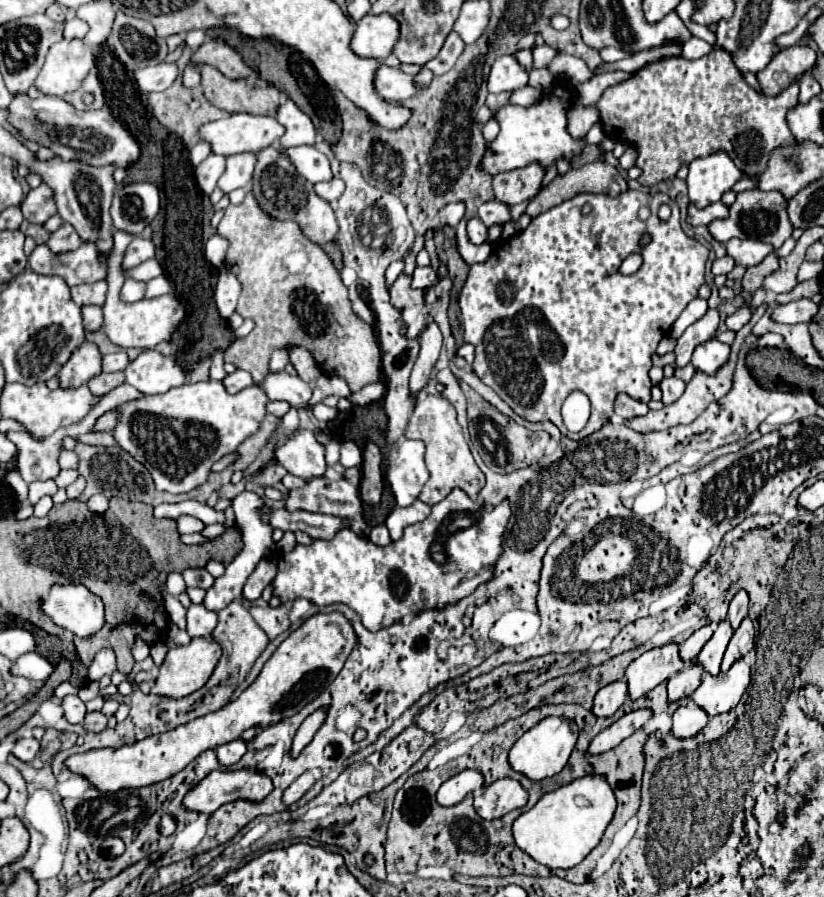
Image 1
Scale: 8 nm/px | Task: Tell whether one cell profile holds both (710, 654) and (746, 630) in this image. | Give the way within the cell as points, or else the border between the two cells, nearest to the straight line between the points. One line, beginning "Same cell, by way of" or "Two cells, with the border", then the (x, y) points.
Two cells, with the border (721, 671), (721, 663), (726, 648), (728, 647), (728, 644), (730, 643), (730, 640), (732, 639), (733, 633), (735, 631)

